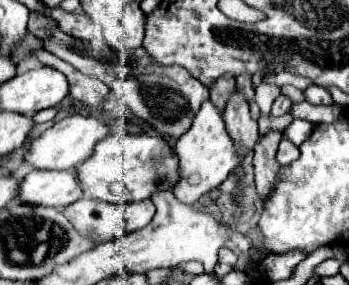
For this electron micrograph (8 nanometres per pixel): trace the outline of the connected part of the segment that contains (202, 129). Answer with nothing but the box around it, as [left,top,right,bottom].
[173,100,241,206]

